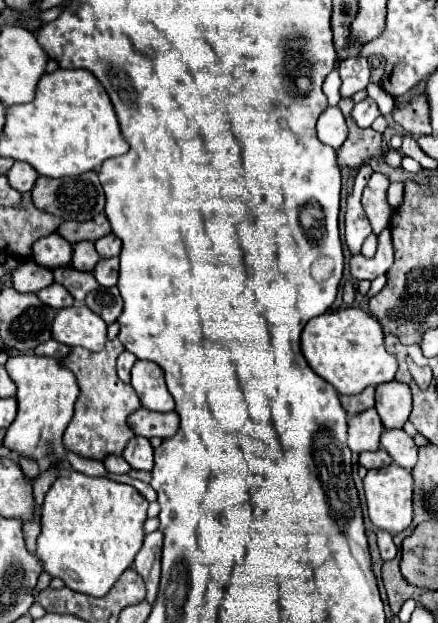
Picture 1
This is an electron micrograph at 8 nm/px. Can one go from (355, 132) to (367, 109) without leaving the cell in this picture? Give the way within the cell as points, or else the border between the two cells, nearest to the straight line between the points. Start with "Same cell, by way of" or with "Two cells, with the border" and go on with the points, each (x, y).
Two cells, with the border (355, 103), (354, 109), (352, 110), (354, 122), (357, 125), (359, 125), (359, 127), (371, 128)

